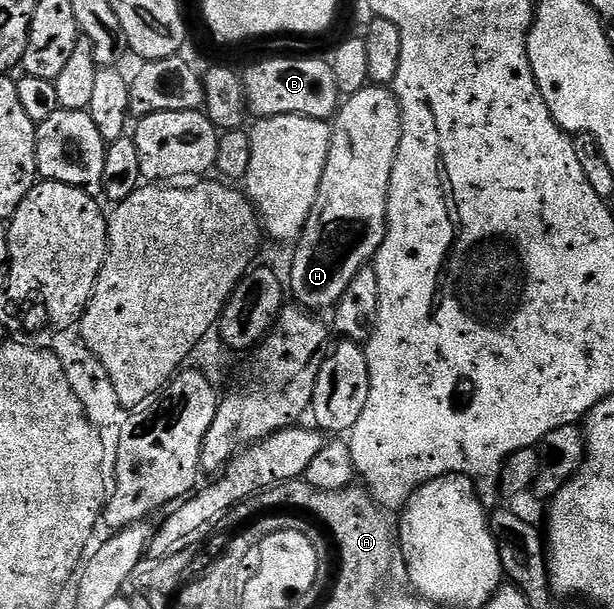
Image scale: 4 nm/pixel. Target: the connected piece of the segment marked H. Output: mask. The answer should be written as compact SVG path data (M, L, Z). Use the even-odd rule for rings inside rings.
M368 84L361 88L361 92L346 95L342 99L341 105L333 119L331 126L331 143L329 144L329 156L325 160L325 172L321 176L321 184L317 188L317 200L313 200L313 208L309 212L309 220L303 225L303 232L299 235L294 243L295 255L291 258L291 282L289 278L289 294L291 294L296 303L304 310L312 312L323 312L319 310L330 311L341 300L341 292L345 292L345 288L349 284L349 280L353 280L353 276L357 276L357 272L361 272L361 268L368 265L375 257L375 251L381 248L381 244L385 240L385 232L387 231L387 197L389 196L389 184L393 176L393 164L395 163L395 153L399 147L399 141L403 133L401 132L401 124L403 123L403 113L399 107L399 101L395 95L394 89L387 86L377 86Z

